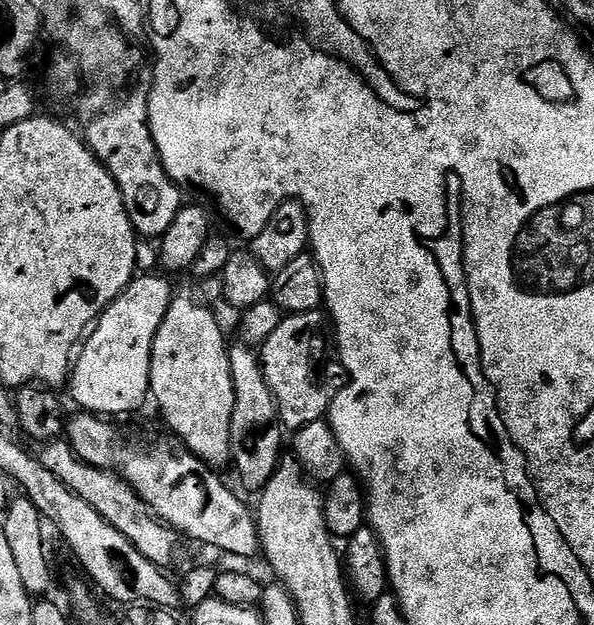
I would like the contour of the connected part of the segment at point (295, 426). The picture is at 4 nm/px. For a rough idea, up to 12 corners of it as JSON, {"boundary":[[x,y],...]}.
{"boundary":[[329,316],[284,317],[258,352],[288,432],[328,414]]}

